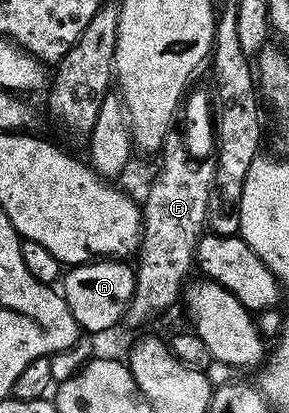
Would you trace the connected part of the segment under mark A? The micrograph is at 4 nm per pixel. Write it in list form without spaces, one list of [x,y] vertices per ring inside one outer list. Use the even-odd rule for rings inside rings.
[[[99,258],[75,264],[67,272],[70,273],[61,277],[60,291],[83,333],[106,332],[123,319],[134,292],[135,269],[129,263],[118,258]]]

